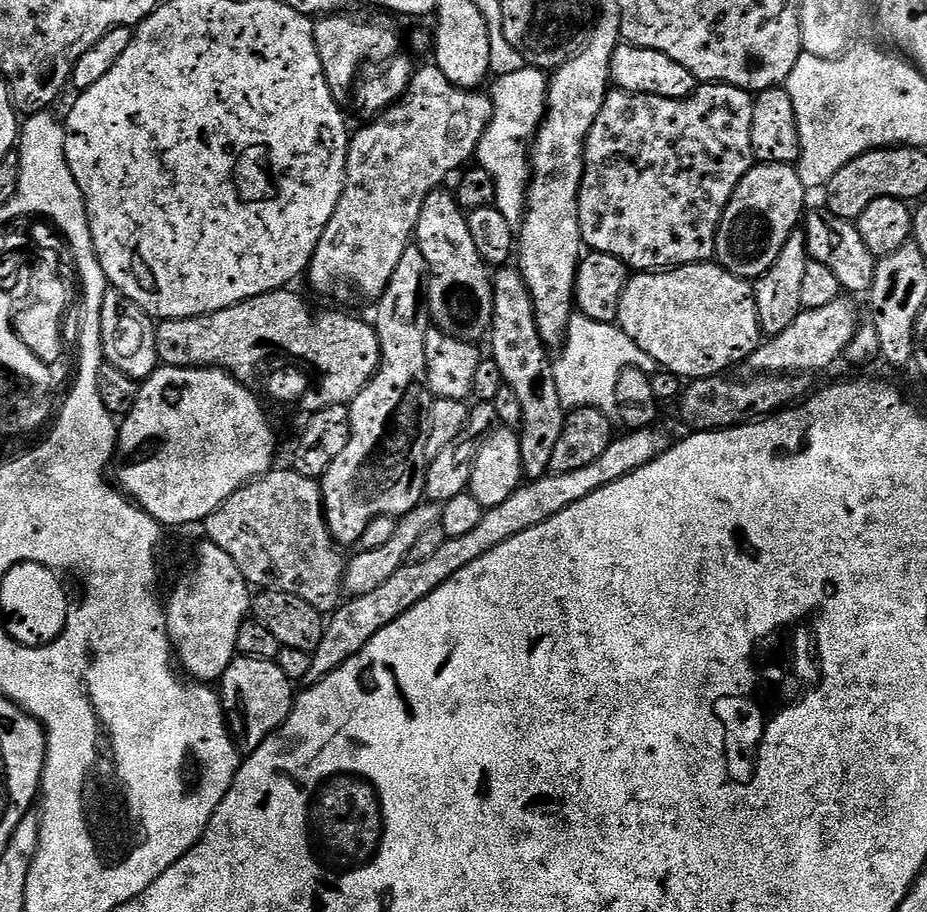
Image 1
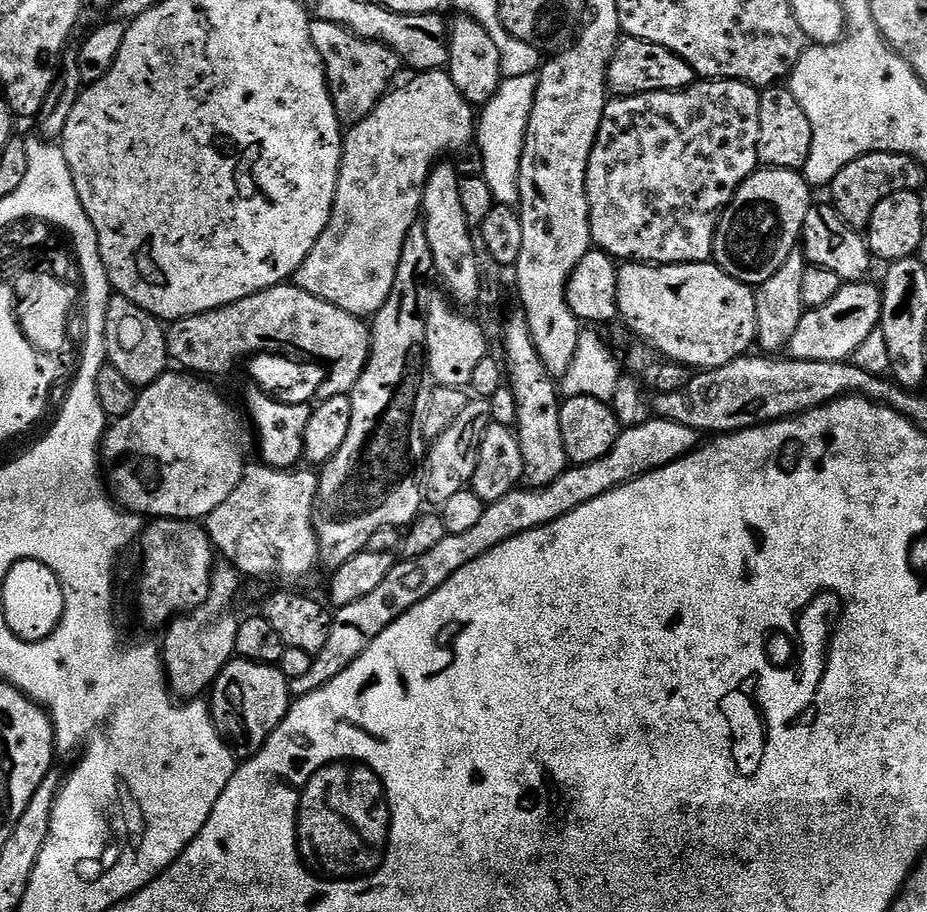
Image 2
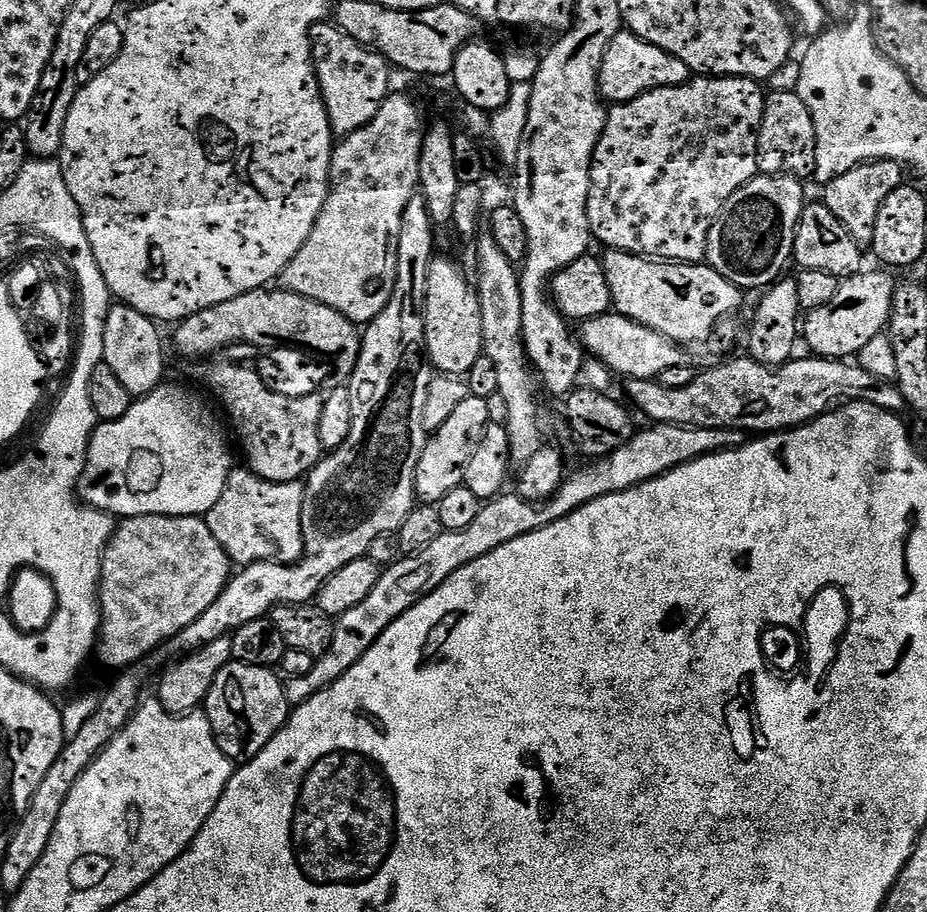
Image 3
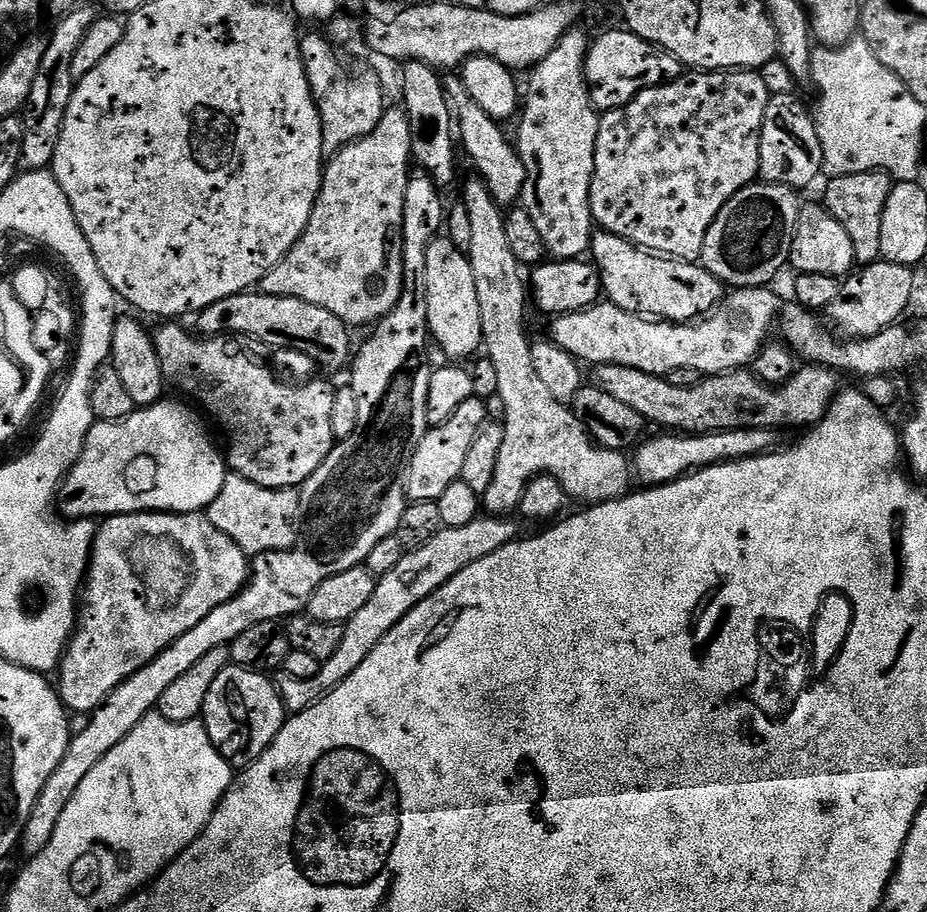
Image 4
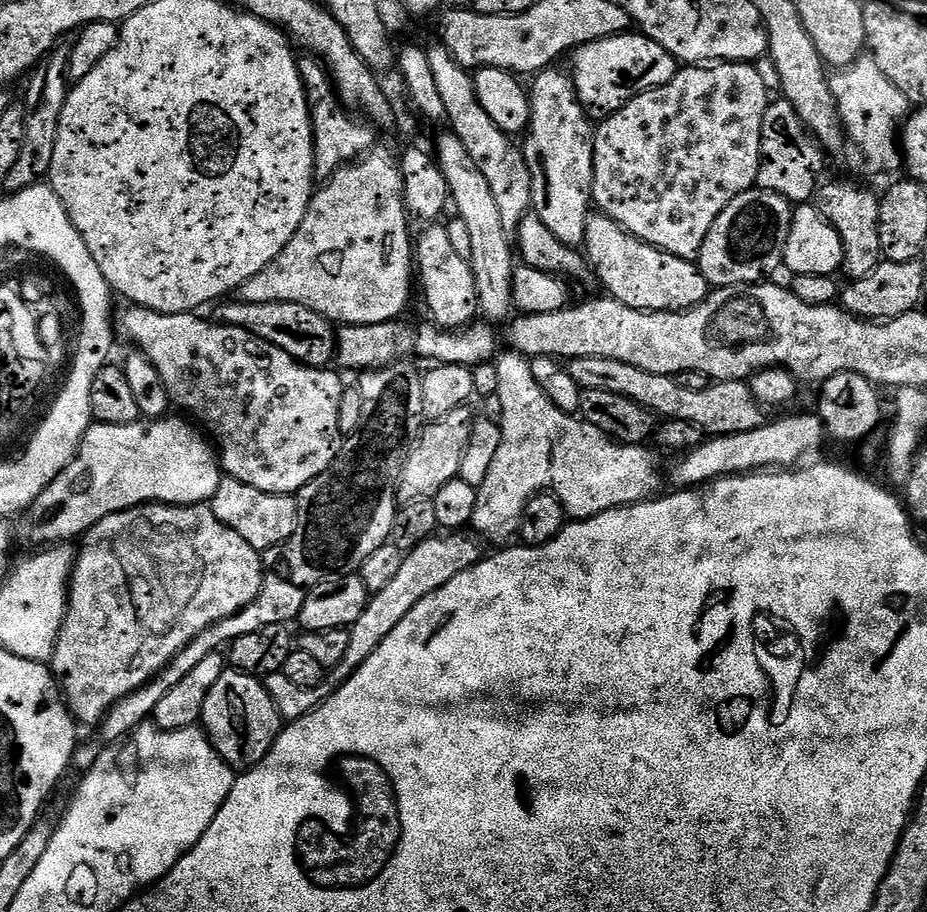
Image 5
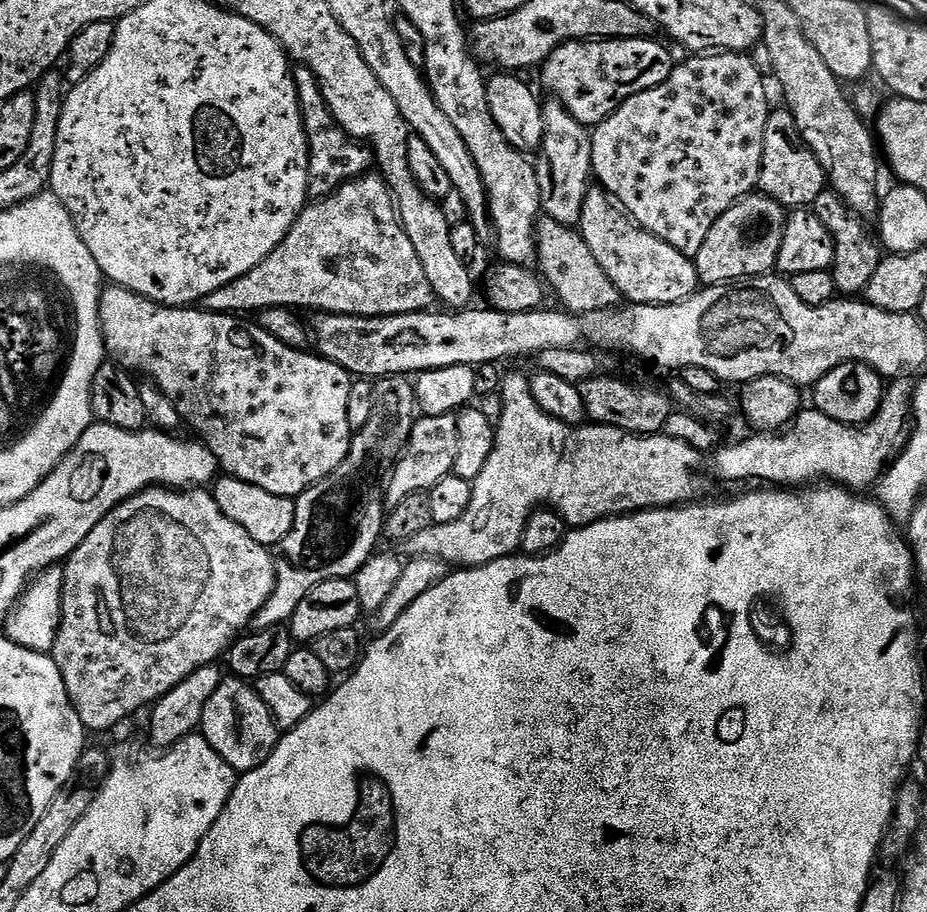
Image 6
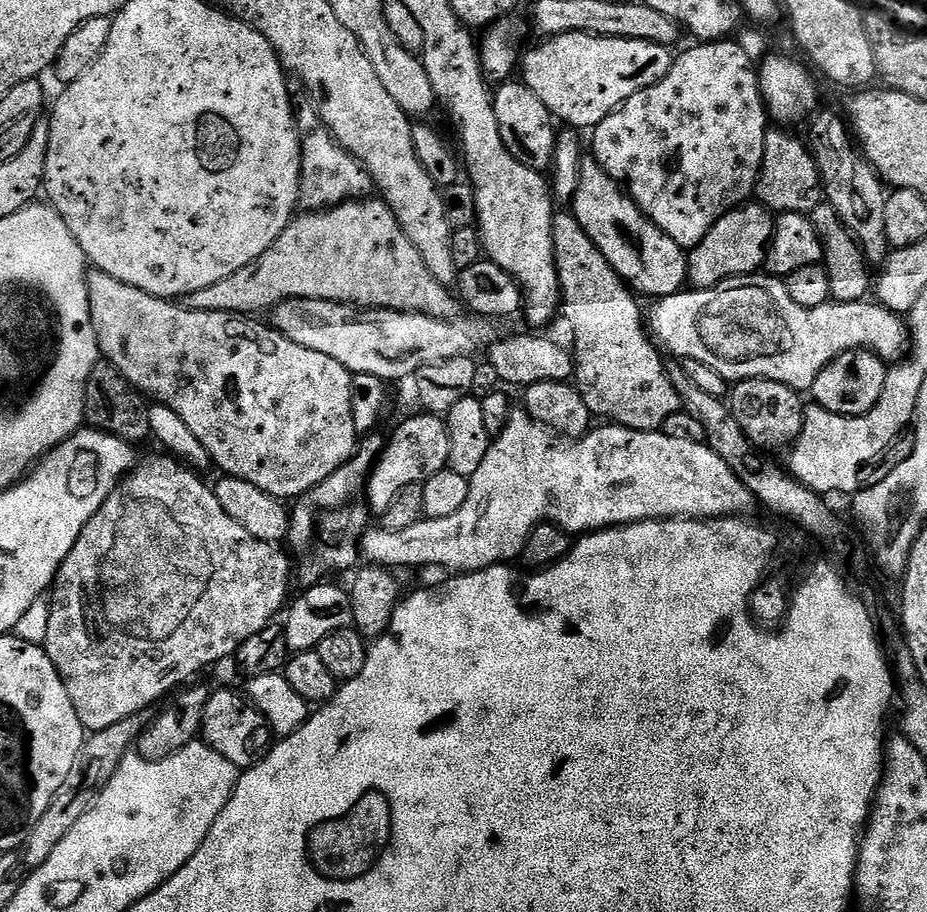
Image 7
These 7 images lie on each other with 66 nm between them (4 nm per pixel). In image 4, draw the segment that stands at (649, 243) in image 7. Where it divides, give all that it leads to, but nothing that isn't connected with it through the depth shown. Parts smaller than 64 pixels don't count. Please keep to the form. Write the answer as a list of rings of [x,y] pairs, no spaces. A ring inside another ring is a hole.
[[[603,230],[592,237],[590,260],[600,271],[600,286],[607,303],[635,316],[674,324],[696,322],[707,317],[726,295],[725,285],[699,263],[646,252]]]

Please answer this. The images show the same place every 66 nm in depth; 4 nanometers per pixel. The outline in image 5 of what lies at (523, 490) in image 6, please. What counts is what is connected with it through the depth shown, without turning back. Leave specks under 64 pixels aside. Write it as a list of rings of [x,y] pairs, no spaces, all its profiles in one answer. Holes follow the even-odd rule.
[[[511,350],[503,352],[501,351],[494,360],[497,380],[494,395],[502,402],[502,414],[498,421],[502,442],[498,445],[494,463],[486,473],[486,482],[482,482],[476,489],[478,506],[474,506],[474,518],[470,528],[477,537],[485,541],[493,540],[496,546],[508,542],[503,540],[515,537],[519,533],[526,502],[530,502],[530,498],[545,490],[560,499],[565,512],[573,521],[589,520],[615,508],[640,504],[644,500],[653,499],[661,491],[659,488],[662,468],[660,472],[660,460],[656,457],[655,447],[644,444],[620,444],[598,426],[587,424],[579,415],[558,410],[558,406],[554,406],[554,402],[546,398],[542,386],[534,382],[534,370],[529,357]]]

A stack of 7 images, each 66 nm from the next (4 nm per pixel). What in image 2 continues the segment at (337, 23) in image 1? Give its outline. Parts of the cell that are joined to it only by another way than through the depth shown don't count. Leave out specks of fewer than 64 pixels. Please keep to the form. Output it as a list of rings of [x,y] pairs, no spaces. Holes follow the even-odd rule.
[[[313,19],[310,23],[310,38],[314,42],[314,50],[318,50],[318,58],[328,83],[328,93],[341,125],[351,126],[362,122],[372,113],[385,92],[389,91],[393,83],[392,75],[396,68],[401,67],[399,58],[385,44],[358,38],[350,30],[334,26],[334,22]]]

